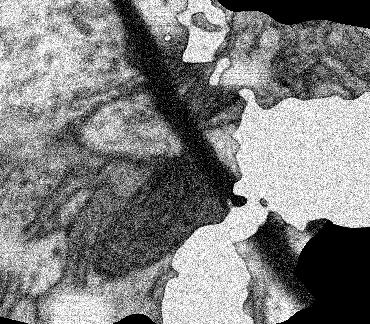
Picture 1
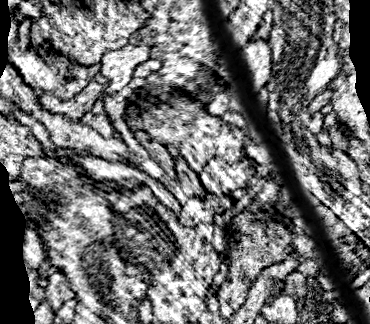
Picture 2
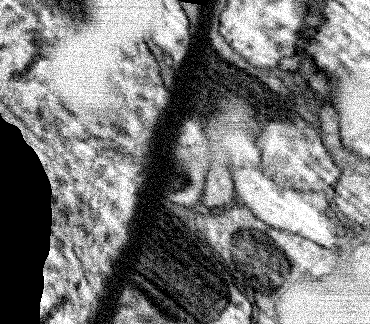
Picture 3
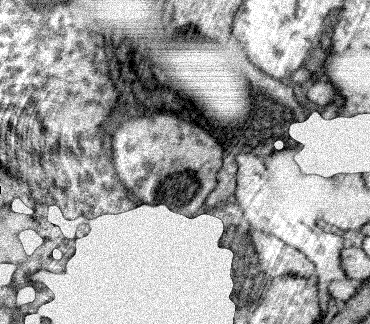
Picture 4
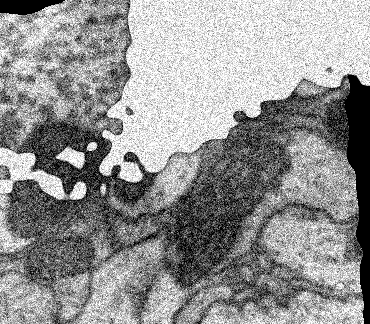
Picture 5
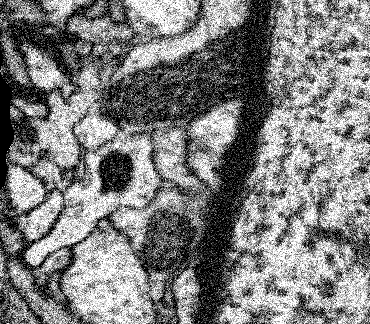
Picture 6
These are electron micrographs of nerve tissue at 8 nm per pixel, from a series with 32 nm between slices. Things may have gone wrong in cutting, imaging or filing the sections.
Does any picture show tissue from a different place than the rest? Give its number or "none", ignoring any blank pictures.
2

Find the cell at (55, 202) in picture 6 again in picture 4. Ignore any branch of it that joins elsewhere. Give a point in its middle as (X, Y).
(359, 266)

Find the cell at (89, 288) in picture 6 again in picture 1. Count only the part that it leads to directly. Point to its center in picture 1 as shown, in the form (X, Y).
(268, 46)

